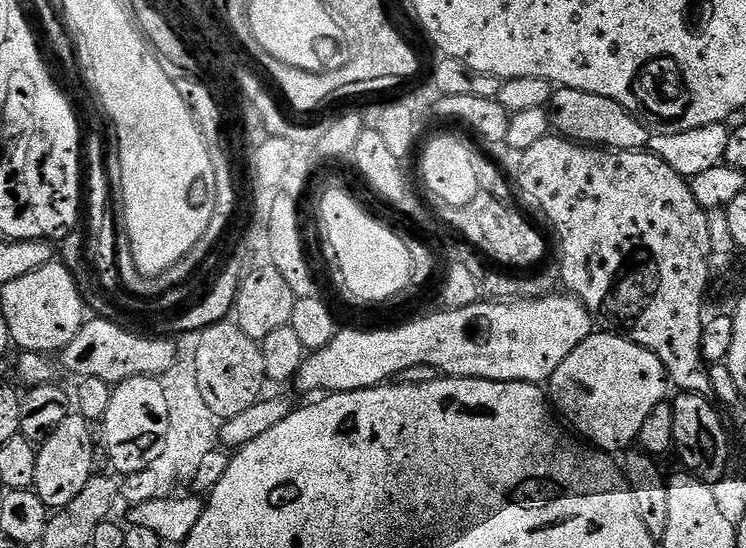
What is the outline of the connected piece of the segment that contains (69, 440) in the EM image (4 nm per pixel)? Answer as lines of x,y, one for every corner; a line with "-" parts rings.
69,414
66,422
59,424
58,430
54,430
54,434
50,434
50,438
46,438
37,447
38,467
37,473
34,474
34,491
38,494
38,498
42,498
42,502
48,509
57,510
68,506
85,489
86,482
90,481
97,471
98,436
97,433
96,436
92,433
92,428
94,428
93,421
79,414

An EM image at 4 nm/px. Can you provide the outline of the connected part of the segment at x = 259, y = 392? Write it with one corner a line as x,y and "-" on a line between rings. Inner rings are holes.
234,322
205,328
197,340
200,341
194,347
194,355
198,366
198,386
202,386
202,398
206,398
210,410
218,414
221,422
234,418
234,414
242,414
242,410
261,400
266,392
264,384
267,385
269,379
258,341
246,335

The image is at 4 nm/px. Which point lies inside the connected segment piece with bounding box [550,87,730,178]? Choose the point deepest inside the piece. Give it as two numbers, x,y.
589,119

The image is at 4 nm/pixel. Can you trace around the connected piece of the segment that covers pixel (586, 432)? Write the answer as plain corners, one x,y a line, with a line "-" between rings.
603,331
588,336
574,351
566,354
562,366
558,366
551,380
547,381
546,388
555,411
565,421
568,419
593,449
605,454
620,454
639,441
642,422
646,422
646,417
650,415
650,410
654,410
654,406
665,403
667,396
664,395
670,389
670,381
662,362
650,350
641,344
635,344
623,334

